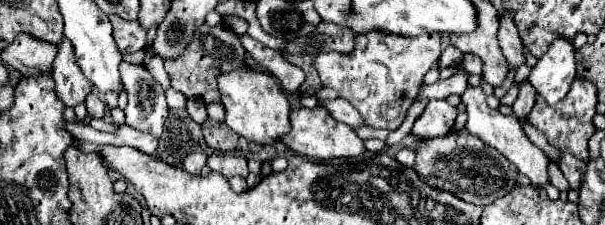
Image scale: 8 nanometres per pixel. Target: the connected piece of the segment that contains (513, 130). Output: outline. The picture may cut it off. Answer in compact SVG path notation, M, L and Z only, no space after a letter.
M468 87L462 93L462 103L466 105L466 113L468 113L468 123L466 129L480 137L486 145L498 149L508 161L512 161L520 173L524 173L532 185L536 187L544 187L548 183L548 175L546 175L546 167L548 167L548 157L544 155L542 149L538 149L522 131L520 121L514 115L502 115L498 109L490 109L486 103L486 95L482 93L480 87Z

